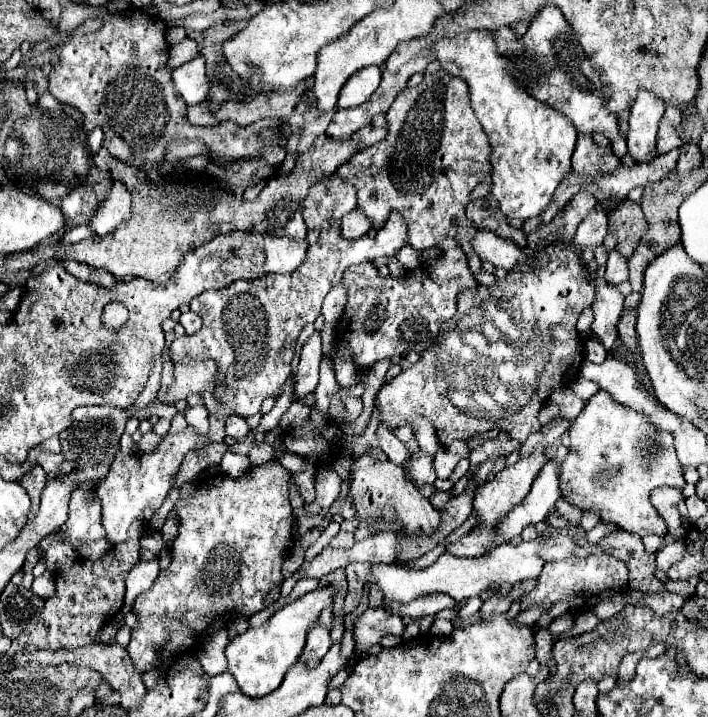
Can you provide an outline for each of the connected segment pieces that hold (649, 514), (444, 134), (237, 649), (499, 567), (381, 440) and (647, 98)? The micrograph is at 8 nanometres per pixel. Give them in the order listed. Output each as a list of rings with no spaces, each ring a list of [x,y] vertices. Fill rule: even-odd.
[[[606,390],[596,392],[588,402],[580,416],[572,422],[570,430],[570,450],[568,458],[560,472],[560,490],[562,498],[580,510],[594,510],[604,522],[614,522],[618,528],[628,530],[632,534],[666,534],[666,524],[662,522],[660,514],[650,504],[650,492],[658,486],[672,486],[682,488],[684,476],[682,466],[676,458],[676,450],[672,444],[670,434],[656,430],[642,418],[642,414],[630,410],[628,406],[618,404]]]
[[[446,70],[424,74],[424,80],[416,88],[402,90],[388,114],[388,136],[378,144],[354,154],[338,174],[352,182],[358,192],[358,208],[372,218],[374,228],[386,224],[392,210],[400,212],[408,220],[408,244],[416,250],[426,250],[440,244],[444,238],[470,240],[474,238],[474,224],[466,218],[466,204],[470,202],[470,192],[486,174],[490,174],[490,144],[474,116],[468,98],[468,86],[462,78],[448,74]]]
[[[334,586],[318,588],[314,592],[304,594],[296,602],[280,608],[268,622],[264,622],[258,628],[248,628],[244,634],[238,634],[230,640],[226,646],[226,660],[228,660],[228,672],[238,682],[238,688],[242,694],[250,698],[262,698],[270,692],[274,692],[280,684],[288,668],[298,662],[304,644],[306,644],[306,632],[308,628],[318,620],[320,612],[332,604],[332,596],[336,594]]]
[[[538,538],[534,542],[522,542],[518,546],[512,546],[512,544],[498,546],[498,548],[494,548],[494,554],[486,554],[480,558],[456,558],[450,554],[442,554],[432,566],[428,566],[424,570],[414,570],[404,564],[390,564],[390,566],[374,564],[366,584],[380,586],[384,596],[390,600],[396,600],[396,602],[410,602],[424,594],[444,592],[444,594],[450,594],[460,604],[472,596],[480,596],[484,592],[496,592],[504,584],[516,584],[516,582],[522,582],[528,578],[538,578],[542,572],[542,566],[544,566],[544,562],[536,556],[540,540],[542,538]]]
[[[380,424],[378,430],[376,430],[376,438],[378,438],[378,446],[380,446],[382,452],[388,456],[390,462],[394,462],[394,464],[404,464],[404,462],[410,458],[406,446],[404,446],[388,428],[384,430],[382,424]]]
[[[640,90],[632,110],[628,128],[628,154],[638,162],[648,162],[656,154],[658,120],[664,114],[664,100],[650,90]]]

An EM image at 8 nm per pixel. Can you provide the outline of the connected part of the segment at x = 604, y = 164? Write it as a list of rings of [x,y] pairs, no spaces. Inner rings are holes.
[[[580,134],[576,150],[572,154],[572,170],[584,176],[600,176],[620,166],[620,160],[610,148],[600,148],[592,140],[592,134]]]

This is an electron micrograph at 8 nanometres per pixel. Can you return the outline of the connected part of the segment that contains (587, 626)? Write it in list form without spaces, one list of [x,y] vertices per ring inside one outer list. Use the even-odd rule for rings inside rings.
[[[587,612],[575,619],[575,622],[570,630],[567,632],[564,632],[560,635],[560,639],[572,637],[576,635],[581,635],[585,632],[592,631],[601,620],[593,613],[593,612]]]

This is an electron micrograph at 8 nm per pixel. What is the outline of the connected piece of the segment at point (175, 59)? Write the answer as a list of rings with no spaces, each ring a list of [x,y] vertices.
[[[186,38],[186,40],[182,40],[180,44],[172,46],[172,48],[170,48],[168,62],[166,62],[166,68],[168,68],[168,70],[176,70],[178,66],[182,66],[182,64],[190,62],[192,58],[196,58],[196,54],[198,54],[196,48],[198,48],[198,46],[196,46],[196,42],[194,42],[192,38]]]

